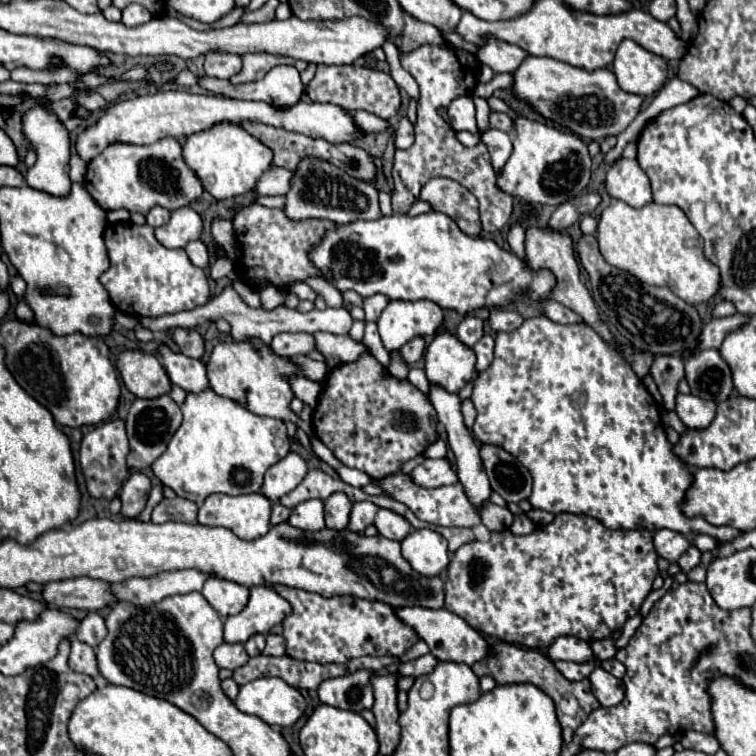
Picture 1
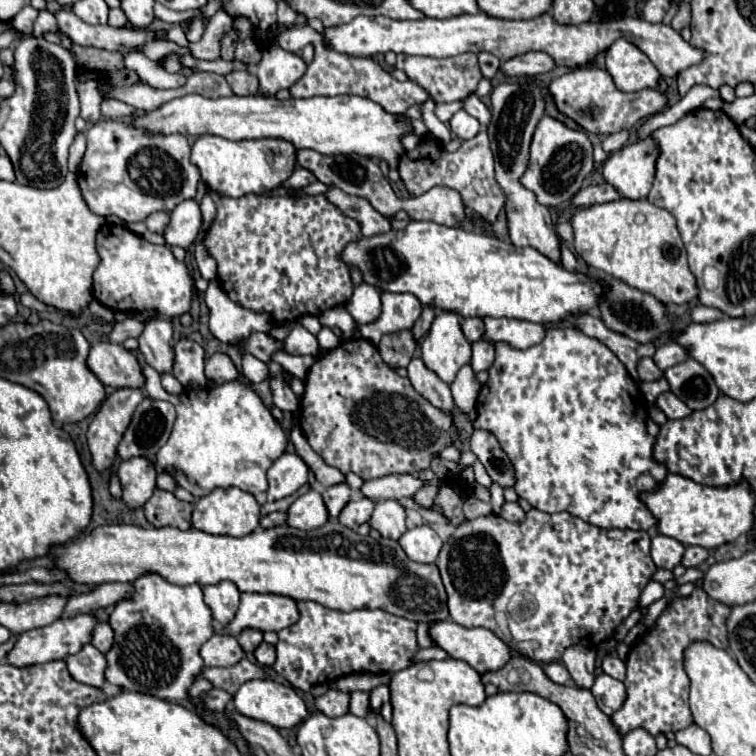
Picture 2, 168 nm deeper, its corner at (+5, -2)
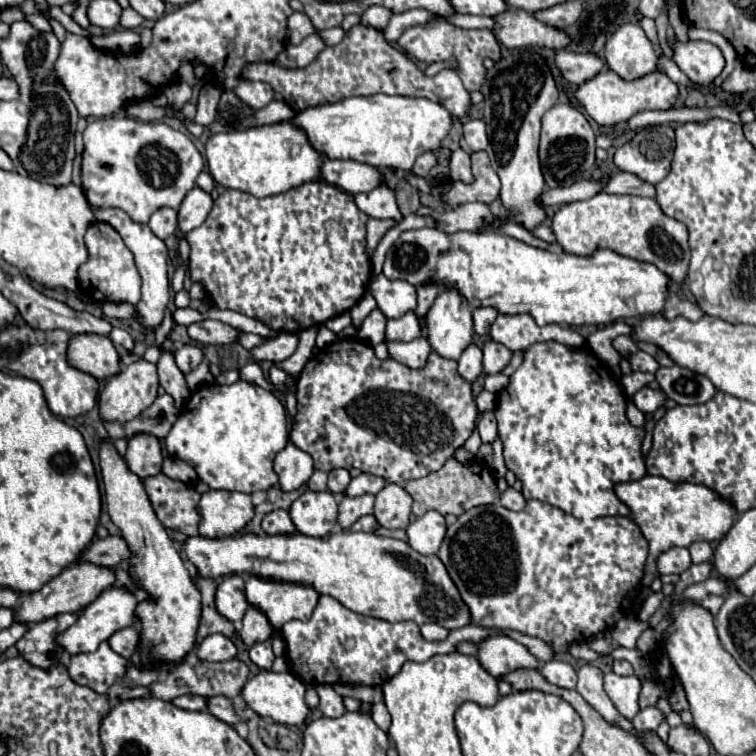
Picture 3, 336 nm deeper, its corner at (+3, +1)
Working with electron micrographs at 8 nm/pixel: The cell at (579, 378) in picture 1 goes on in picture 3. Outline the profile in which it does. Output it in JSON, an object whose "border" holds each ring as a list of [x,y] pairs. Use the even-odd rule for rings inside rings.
{"border":[[[545,341],[545,343],[535,343],[527,349],[523,349],[523,363],[521,367],[509,377],[509,385],[503,387],[497,393],[495,399],[495,419],[499,425],[499,439],[503,443],[503,457],[505,457],[505,465],[507,469],[511,469],[515,473],[515,477],[523,483],[523,497],[525,499],[539,499],[545,501],[553,507],[563,509],[565,513],[571,513],[579,519],[597,519],[597,517],[629,517],[631,511],[629,507],[615,495],[615,485],[619,483],[627,483],[627,481],[635,481],[647,475],[645,469],[645,457],[643,457],[643,437],[645,437],[645,429],[643,427],[633,427],[627,419],[627,397],[623,393],[623,385],[615,379],[615,375],[611,375],[609,367],[593,353],[589,351],[589,347],[581,347],[581,349],[569,349],[557,341]]]}

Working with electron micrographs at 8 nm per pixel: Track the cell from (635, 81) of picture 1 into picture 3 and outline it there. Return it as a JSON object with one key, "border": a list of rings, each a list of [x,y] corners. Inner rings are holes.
{"border":[[[627,23],[605,43],[605,63],[619,77],[633,81],[653,73],[657,57],[645,31],[637,23]]]}

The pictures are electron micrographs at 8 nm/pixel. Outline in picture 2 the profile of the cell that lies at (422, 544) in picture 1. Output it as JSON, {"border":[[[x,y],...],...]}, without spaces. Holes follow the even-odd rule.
{"border":[[[415,526],[399,538],[399,544],[411,560],[431,564],[437,560],[443,542],[431,526]]]}

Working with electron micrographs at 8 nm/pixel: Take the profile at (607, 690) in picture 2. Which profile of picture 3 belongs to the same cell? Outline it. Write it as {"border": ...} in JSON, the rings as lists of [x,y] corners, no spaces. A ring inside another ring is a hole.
{"border":[[[615,673],[605,675],[605,693],[609,695],[615,709],[625,719],[633,719],[633,715],[637,715],[639,691],[641,691],[641,681],[635,675],[631,675],[631,677],[621,677]]]}

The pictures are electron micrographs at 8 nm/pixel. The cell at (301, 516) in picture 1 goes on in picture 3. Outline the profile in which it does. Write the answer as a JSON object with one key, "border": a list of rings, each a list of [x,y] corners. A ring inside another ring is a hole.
{"border":[[[305,491],[289,509],[297,531],[309,537],[325,537],[337,529],[337,501],[329,491]]]}

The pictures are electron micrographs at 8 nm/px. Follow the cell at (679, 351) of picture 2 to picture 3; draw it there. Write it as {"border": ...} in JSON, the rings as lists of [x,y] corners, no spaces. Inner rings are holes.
{"border":[[[637,351],[633,357],[629,357],[631,361],[631,367],[633,371],[649,371],[649,373],[655,373],[661,365],[655,361],[655,357],[651,357],[649,353],[645,351]]]}

